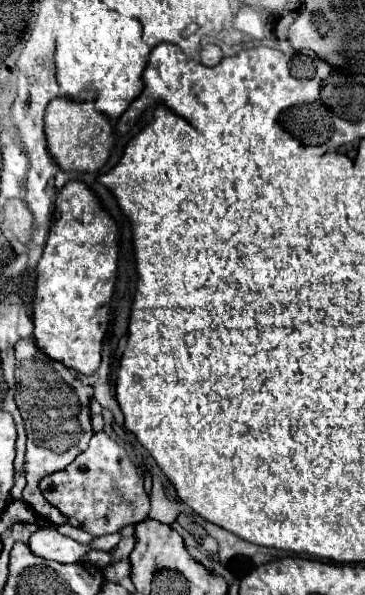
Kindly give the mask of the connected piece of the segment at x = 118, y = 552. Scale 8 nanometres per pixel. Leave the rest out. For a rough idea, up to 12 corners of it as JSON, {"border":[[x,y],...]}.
{"border":[[122,537],[118,547],[112,549],[114,561],[132,553],[136,539]]}

